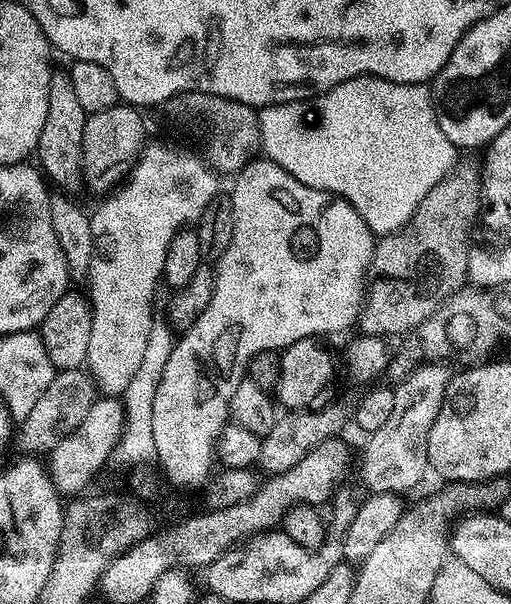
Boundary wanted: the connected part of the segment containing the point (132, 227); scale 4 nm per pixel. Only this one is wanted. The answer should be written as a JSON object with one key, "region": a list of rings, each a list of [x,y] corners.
{"region":[[[150,142],[148,145],[142,147],[141,154],[137,162],[133,164],[133,169],[124,180],[123,186],[120,189],[114,190],[107,198],[104,198],[101,201],[103,203],[98,205],[97,212],[94,210],[91,215],[93,260],[89,266],[87,276],[87,283],[90,283],[89,291],[87,290],[87,298],[89,304],[93,306],[93,320],[91,321],[91,342],[87,344],[85,362],[89,377],[93,380],[96,390],[105,397],[124,396],[127,385],[131,382],[131,377],[135,377],[139,364],[143,362],[143,352],[147,346],[147,333],[151,333],[151,325],[155,318],[155,312],[153,312],[153,294],[157,291],[157,282],[160,284],[163,279],[163,261],[167,261],[167,245],[171,245],[171,237],[175,237],[175,233],[182,230],[184,225],[192,224],[194,221],[200,219],[203,209],[207,209],[207,205],[219,193],[219,187],[217,187],[218,176],[196,154],[193,154],[193,156],[188,155],[185,151],[176,151],[175,148],[168,147],[165,143],[152,143]]]}

